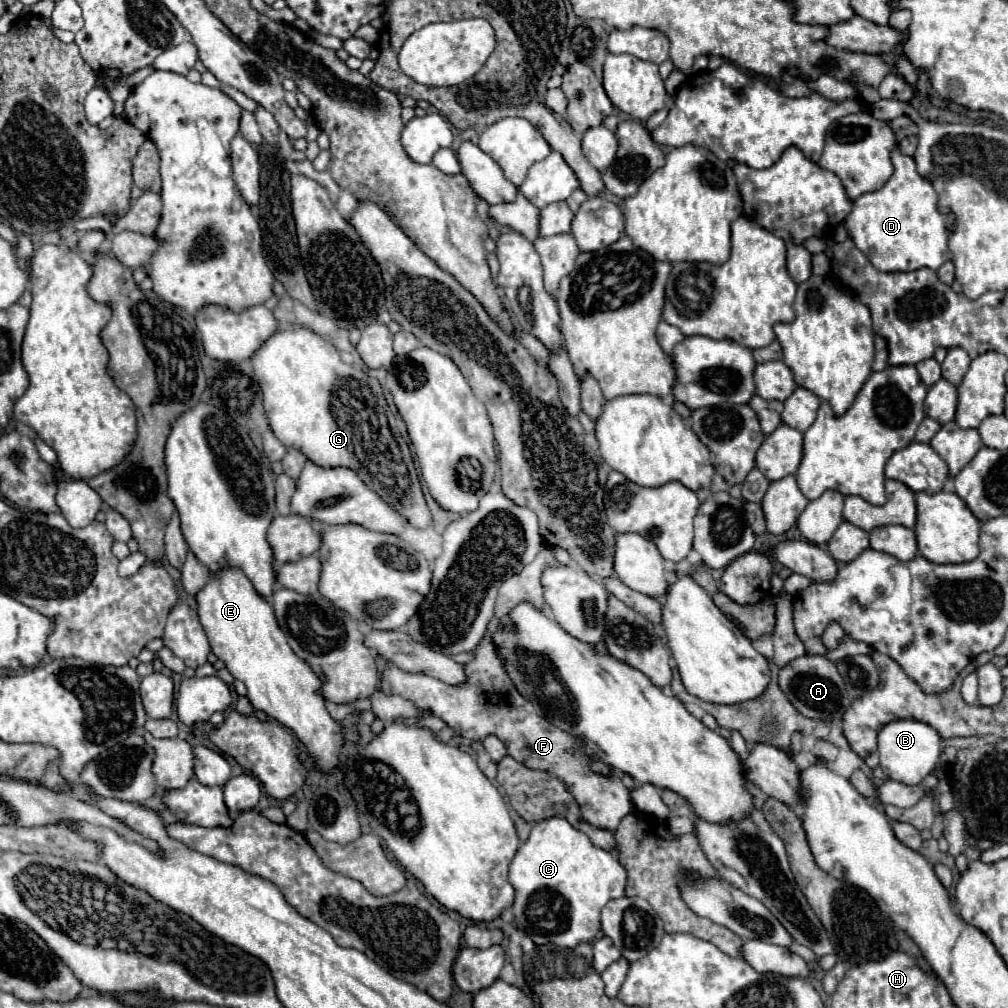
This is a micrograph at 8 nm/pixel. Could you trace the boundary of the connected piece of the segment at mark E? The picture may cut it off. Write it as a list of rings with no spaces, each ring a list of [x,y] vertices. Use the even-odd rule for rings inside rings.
[[[231,566],[209,572],[207,584],[195,594],[195,602],[213,654],[225,662],[227,670],[237,680],[245,684],[249,702],[257,710],[263,710],[267,716],[291,728],[309,748],[321,770],[333,770],[343,742],[341,728],[329,716],[325,698],[317,692],[321,688],[321,680],[285,642],[285,634],[277,626],[271,602],[253,588],[241,568]]]

